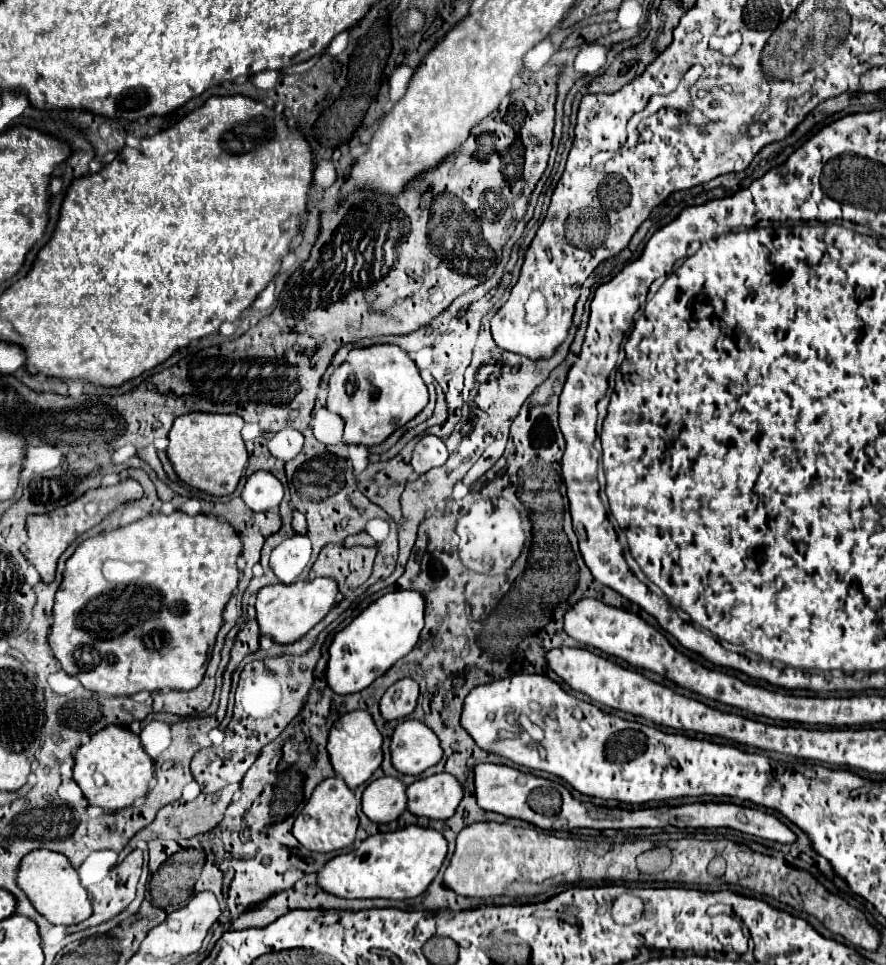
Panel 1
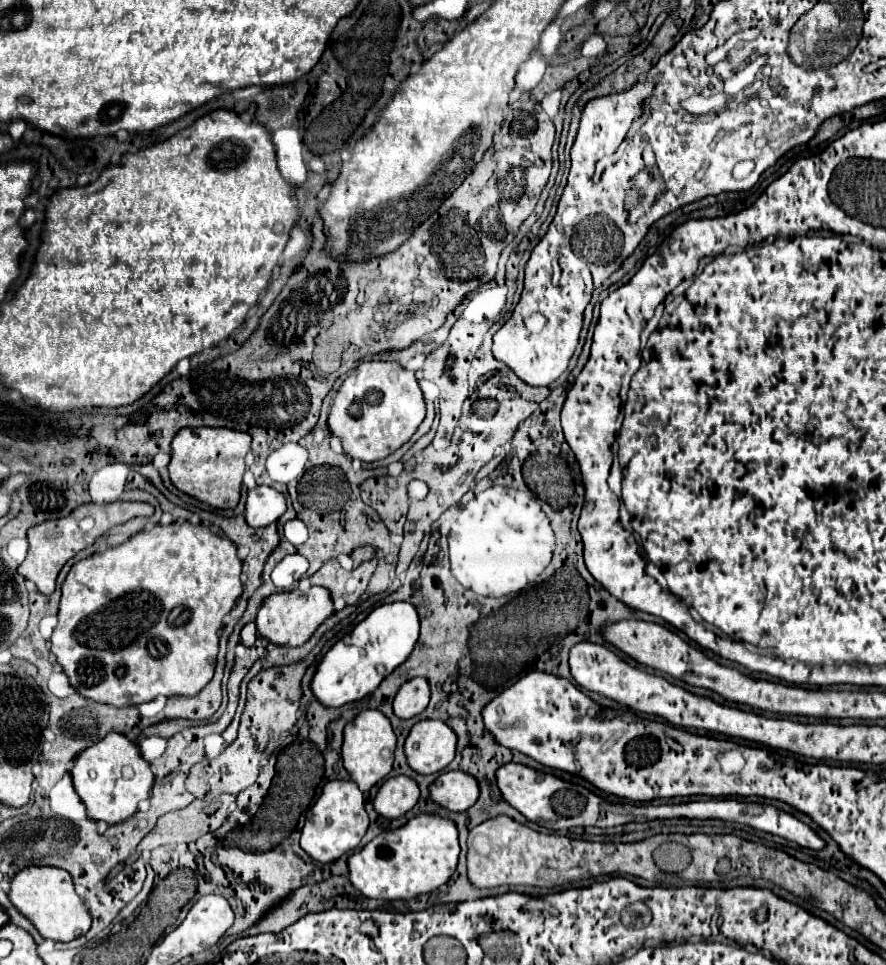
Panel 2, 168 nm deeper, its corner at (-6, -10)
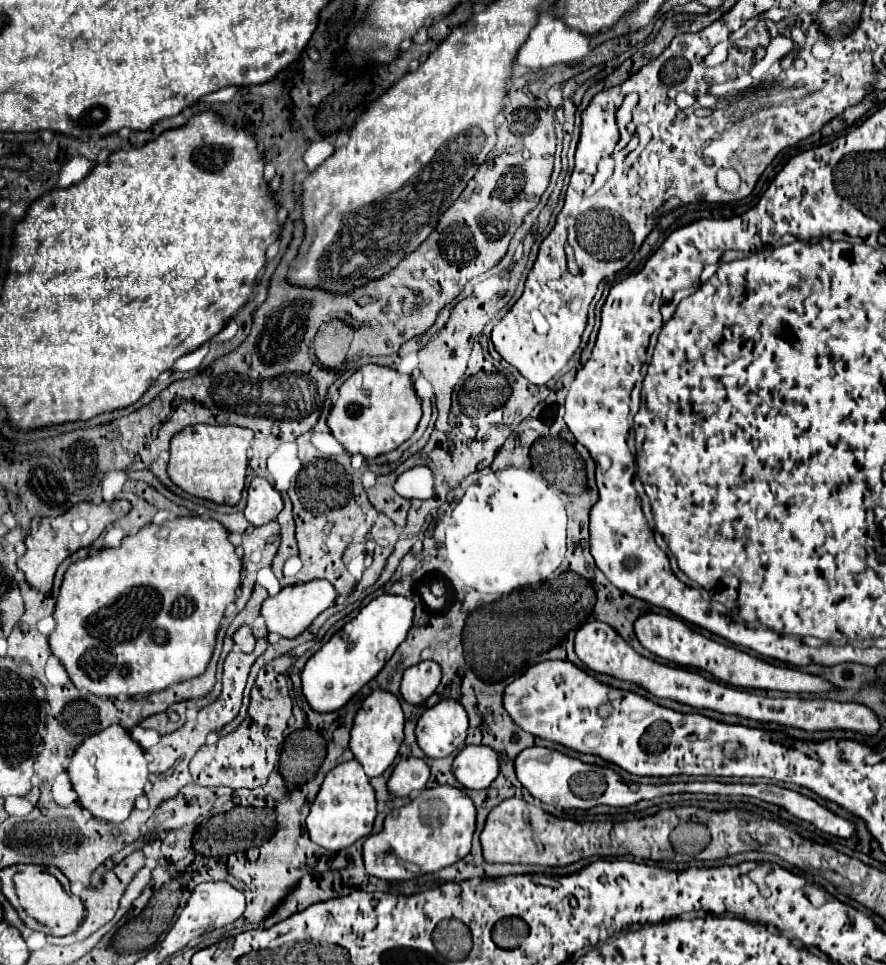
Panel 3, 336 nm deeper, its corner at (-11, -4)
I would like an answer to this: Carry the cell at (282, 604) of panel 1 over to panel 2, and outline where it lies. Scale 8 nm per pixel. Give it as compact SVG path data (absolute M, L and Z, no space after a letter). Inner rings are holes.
M310 587L308 591L286 591L286 593L272 593L264 599L258 617L256 627L258 633L268 639L274 645L286 645L286 647L300 647L304 645L312 633L330 617L334 615L334 603L324 587Z

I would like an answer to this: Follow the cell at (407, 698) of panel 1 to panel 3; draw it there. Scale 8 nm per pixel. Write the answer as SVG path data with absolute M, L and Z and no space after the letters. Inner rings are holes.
M421 661L403 673L401 697L407 703L419 705L431 697L441 681L441 667L435 661Z

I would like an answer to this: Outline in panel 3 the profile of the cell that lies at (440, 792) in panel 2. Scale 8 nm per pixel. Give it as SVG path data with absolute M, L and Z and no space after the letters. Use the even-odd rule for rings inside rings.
M467 745L453 761L453 773L467 789L485 789L499 775L499 757L487 745Z

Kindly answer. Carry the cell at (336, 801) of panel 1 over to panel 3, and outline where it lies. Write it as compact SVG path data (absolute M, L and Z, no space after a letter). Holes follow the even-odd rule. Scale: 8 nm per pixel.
M353 759L337 765L325 775L325 781L311 805L311 813L307 817L307 829L311 841L329 849L341 851L353 845L357 839L367 837L373 829L373 819L377 815L375 809L375 789L369 783L363 767Z

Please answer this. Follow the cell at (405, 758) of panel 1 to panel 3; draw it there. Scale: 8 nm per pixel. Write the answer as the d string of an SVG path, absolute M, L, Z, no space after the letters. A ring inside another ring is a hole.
M441 699L417 721L417 743L427 757L441 759L461 749L467 737L467 711L455 699Z

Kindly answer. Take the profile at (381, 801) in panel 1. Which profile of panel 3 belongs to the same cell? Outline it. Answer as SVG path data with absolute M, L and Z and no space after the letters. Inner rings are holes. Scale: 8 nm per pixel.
M409 757L397 763L389 777L389 791L399 797L411 797L413 793L425 789L425 783L429 779L429 767L423 759Z

